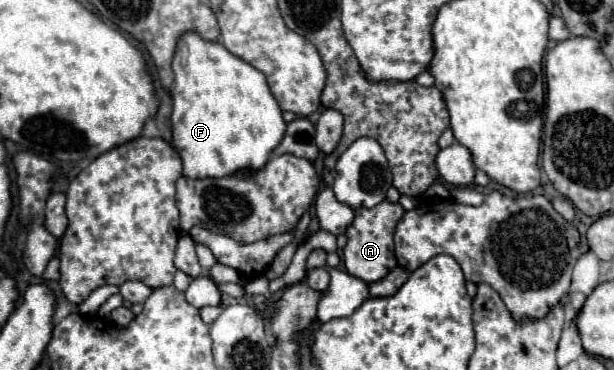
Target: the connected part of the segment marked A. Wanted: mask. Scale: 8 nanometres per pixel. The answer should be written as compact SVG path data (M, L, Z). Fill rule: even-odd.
M382 201L380 205L372 207L372 209L356 209L354 211L354 221L352 225L346 229L346 237L348 243L344 247L344 265L346 271L366 283L374 283L380 277L384 277L384 273L388 273L388 269L394 269L396 257L394 257L394 229L396 223L400 221L404 209L400 203L390 203L390 201Z

